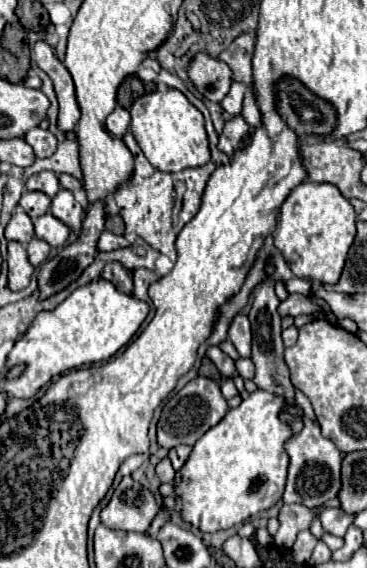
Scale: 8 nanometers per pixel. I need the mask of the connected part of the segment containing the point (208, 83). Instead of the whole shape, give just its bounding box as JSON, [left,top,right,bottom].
[189,56,231,102]

